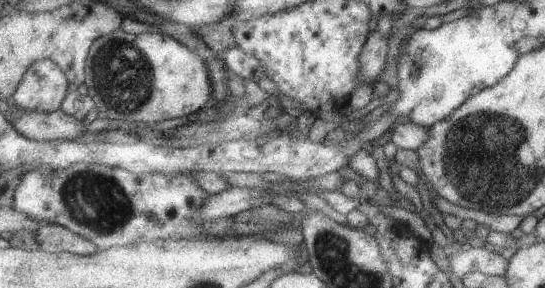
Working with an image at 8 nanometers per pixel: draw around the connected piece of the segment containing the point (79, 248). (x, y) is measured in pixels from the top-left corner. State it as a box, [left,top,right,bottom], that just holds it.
[36,224,100,256]

